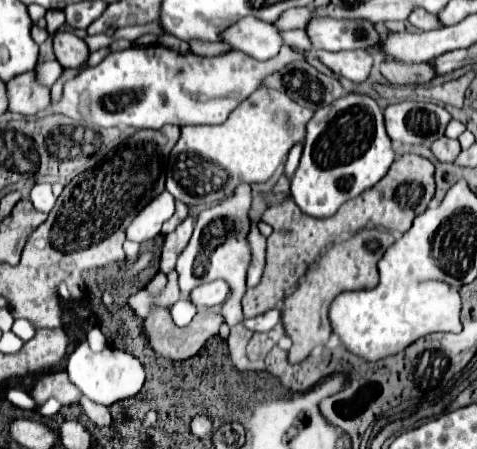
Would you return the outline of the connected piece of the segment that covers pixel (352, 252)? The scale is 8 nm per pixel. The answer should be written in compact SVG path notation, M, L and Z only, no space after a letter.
M366 228L356 232L352 238L334 244L314 266L306 272L306 280L298 284L298 288L284 298L282 306L282 326L286 336L292 340L288 350L290 364L302 362L316 346L324 346L332 334L330 320L328 320L328 306L330 302L346 290L362 290L374 288L378 284L378 270L376 264L384 256L386 248L394 242L390 232L378 228Z

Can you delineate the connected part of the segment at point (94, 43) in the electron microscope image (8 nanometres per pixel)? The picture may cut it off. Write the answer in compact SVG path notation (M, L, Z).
M101 33L94 36L87 36L85 38L85 41L88 45L90 52L93 52L101 48L110 46L113 41L113 37L107 37L105 33Z

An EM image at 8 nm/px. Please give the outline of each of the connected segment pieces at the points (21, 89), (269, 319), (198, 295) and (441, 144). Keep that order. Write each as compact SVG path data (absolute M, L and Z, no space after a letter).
M36 70L14 76L8 82L8 110L34 116L40 110L46 110L50 104L50 88L38 82Z
M274 308L254 318L244 320L244 326L252 332L268 332L272 330L276 324L281 322L281 312L279 309Z
M214 280L210 284L196 286L190 292L190 302L194 306L218 306L224 302L228 294L228 284L224 280Z
M442 136L442 138L438 138L438 140L432 144L430 150L434 152L434 156L436 156L440 162L454 162L456 156L460 154L460 142Z

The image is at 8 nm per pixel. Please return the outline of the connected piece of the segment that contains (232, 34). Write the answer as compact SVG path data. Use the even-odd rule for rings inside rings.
M254 16L238 20L236 24L220 32L220 38L224 44L230 44L232 48L256 60L272 58L276 50L280 50L280 46L284 44L276 26L264 20L256 20Z

